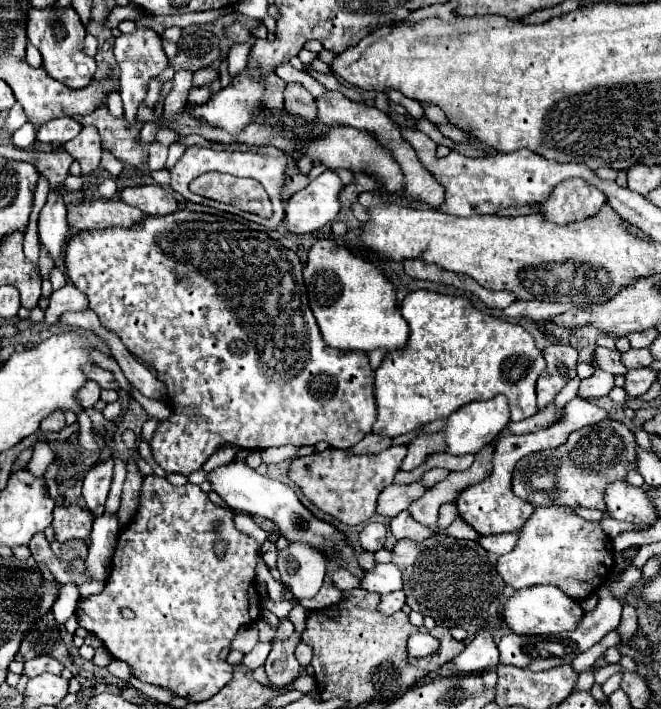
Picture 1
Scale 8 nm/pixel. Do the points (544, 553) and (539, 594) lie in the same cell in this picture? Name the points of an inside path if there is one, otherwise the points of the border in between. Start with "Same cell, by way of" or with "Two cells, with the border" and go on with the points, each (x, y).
Two cells, with the border (517, 590), (537, 584), (554, 584), (560, 587), (572, 599), (579, 600)

